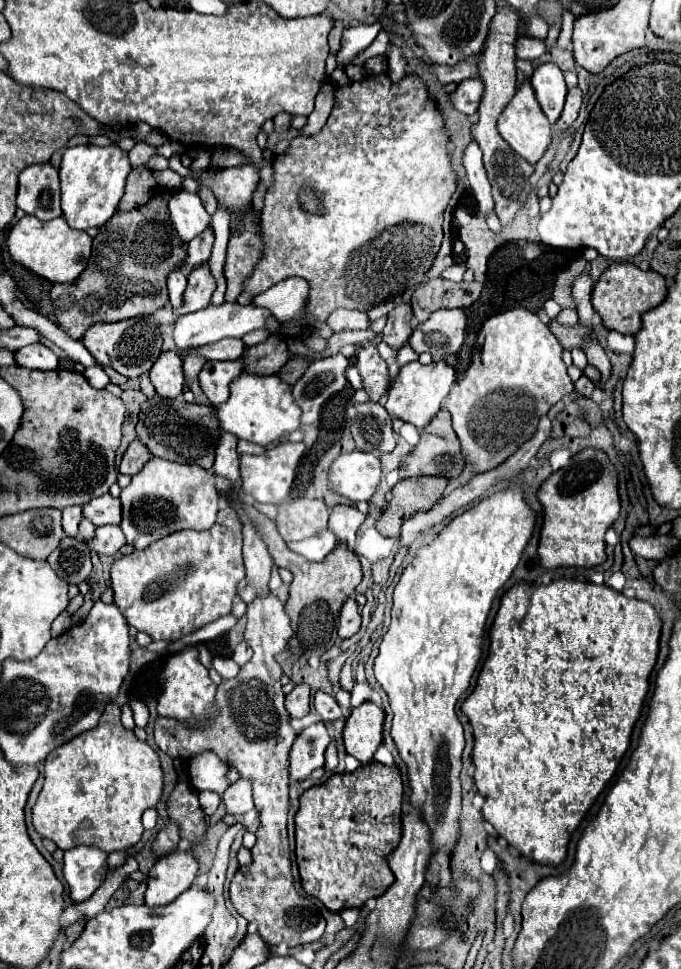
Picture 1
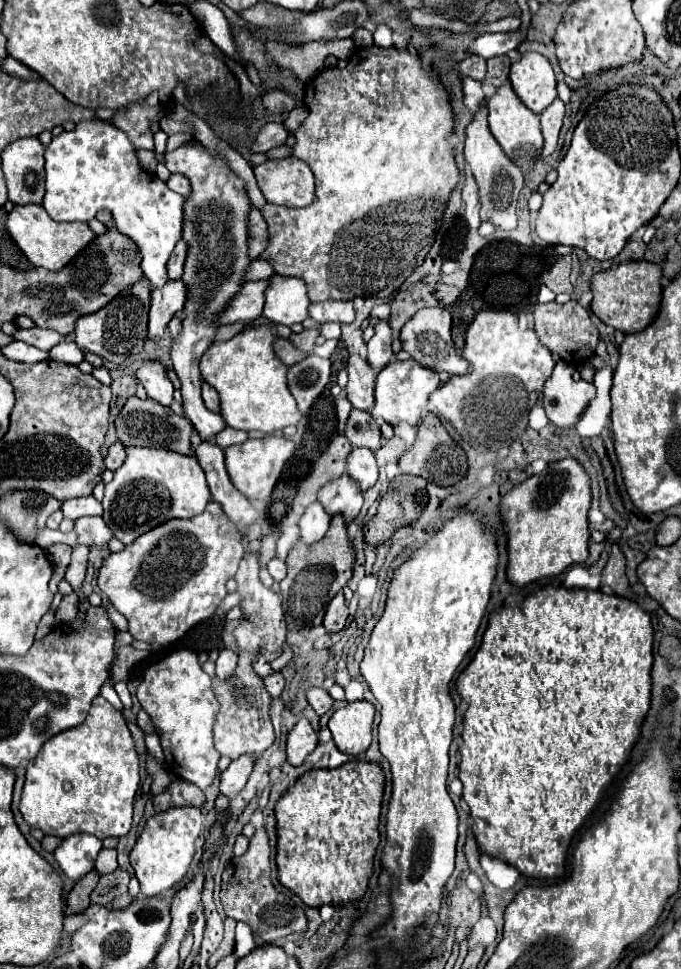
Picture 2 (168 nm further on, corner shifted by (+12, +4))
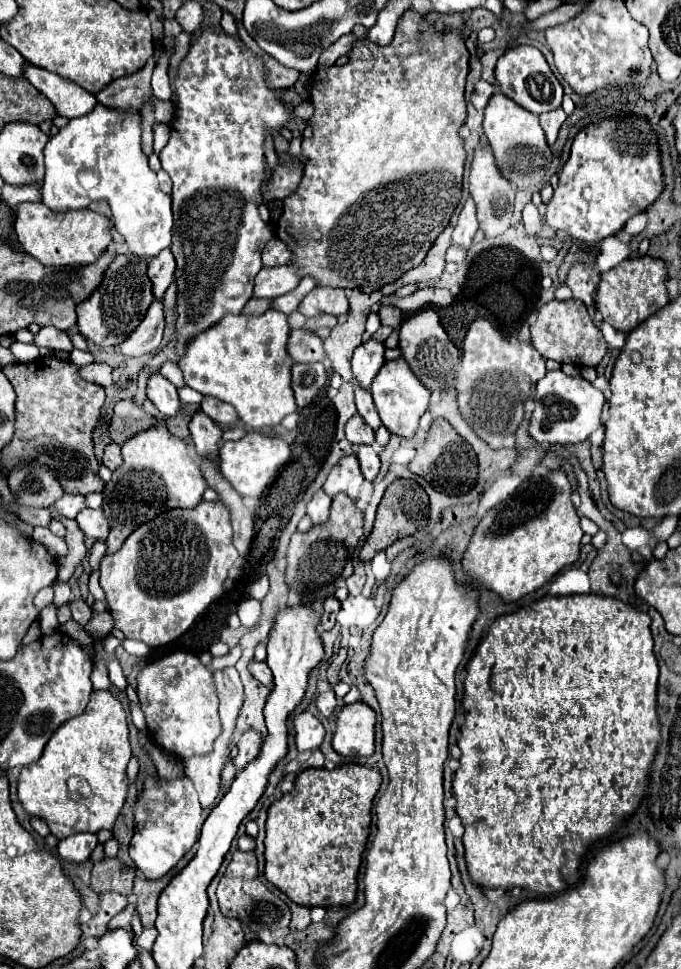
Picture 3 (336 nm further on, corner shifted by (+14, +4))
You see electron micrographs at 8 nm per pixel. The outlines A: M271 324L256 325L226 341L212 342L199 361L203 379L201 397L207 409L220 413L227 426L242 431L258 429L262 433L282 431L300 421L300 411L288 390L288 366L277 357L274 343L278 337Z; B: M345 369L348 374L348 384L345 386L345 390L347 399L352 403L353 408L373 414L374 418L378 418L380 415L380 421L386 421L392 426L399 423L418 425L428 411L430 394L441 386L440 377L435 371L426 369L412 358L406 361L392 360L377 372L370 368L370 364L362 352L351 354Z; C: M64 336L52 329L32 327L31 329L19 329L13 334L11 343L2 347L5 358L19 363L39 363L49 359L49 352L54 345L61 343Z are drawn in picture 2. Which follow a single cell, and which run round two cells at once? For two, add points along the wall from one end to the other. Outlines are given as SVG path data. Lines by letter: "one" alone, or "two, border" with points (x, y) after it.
A: two, border (203, 382), (207, 382), (217, 392), (219, 412)
B: two, border (378, 372), (373, 382), (374, 404), (372, 413)
C: two, border (13, 340), (23, 340), (48, 352)

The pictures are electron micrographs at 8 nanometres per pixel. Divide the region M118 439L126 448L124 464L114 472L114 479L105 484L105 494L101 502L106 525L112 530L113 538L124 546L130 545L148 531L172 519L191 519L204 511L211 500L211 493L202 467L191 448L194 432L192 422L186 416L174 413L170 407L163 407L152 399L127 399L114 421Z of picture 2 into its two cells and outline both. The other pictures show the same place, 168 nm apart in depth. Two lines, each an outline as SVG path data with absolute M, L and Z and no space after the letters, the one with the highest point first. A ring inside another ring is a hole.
M127 399L114 421L118 439L127 447L156 447L174 451L182 455L192 455L191 438L194 432L192 422L186 416L174 413L170 407L163 407L152 399Z
M127 447L124 464L114 472L114 479L105 484L105 494L101 502L106 525L112 530L113 538L124 546L130 545L148 531L172 519L191 519L204 511L211 500L211 493L202 467L195 454L182 455L174 451L156 447Z

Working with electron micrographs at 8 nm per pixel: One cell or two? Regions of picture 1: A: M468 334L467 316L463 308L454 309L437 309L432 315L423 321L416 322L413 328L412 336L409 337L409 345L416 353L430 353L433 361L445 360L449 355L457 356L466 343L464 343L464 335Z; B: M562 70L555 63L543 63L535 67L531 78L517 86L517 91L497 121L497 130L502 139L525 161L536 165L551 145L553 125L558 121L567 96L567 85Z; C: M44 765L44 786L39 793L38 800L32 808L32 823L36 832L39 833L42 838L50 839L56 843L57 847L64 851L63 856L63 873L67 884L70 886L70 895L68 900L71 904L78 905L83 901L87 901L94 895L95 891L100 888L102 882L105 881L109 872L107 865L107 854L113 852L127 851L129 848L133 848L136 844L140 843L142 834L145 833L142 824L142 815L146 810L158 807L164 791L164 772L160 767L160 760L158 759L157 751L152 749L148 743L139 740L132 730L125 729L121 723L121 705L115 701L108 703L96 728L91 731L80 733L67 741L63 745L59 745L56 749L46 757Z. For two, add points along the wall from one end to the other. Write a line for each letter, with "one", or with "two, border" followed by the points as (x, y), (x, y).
A: one
B: two, border (530, 78), (530, 86), (539, 107), (545, 117), (553, 124)
C: two, border (64, 851), (73, 846), (88, 844), (97, 846), (107, 853)

